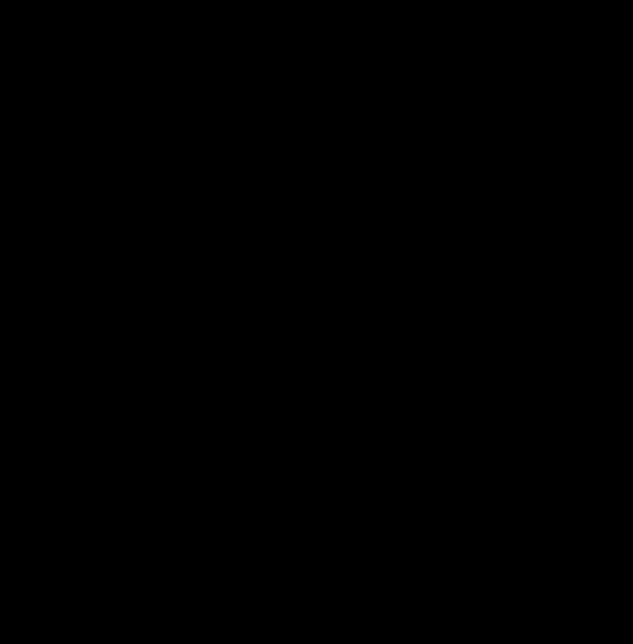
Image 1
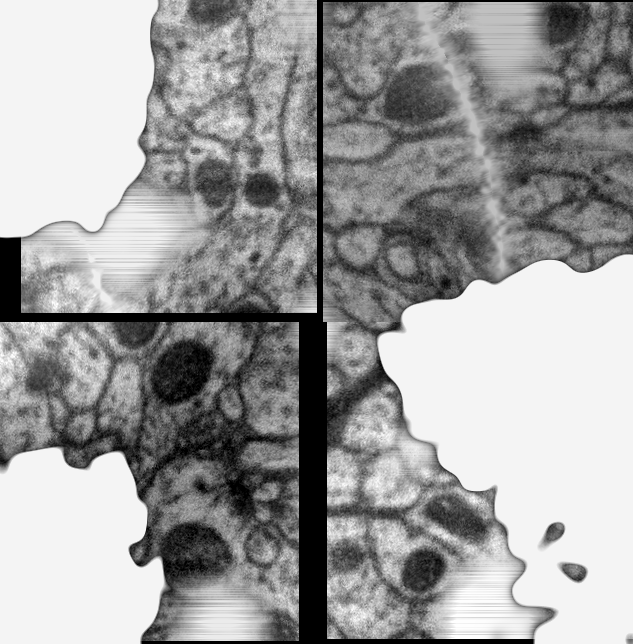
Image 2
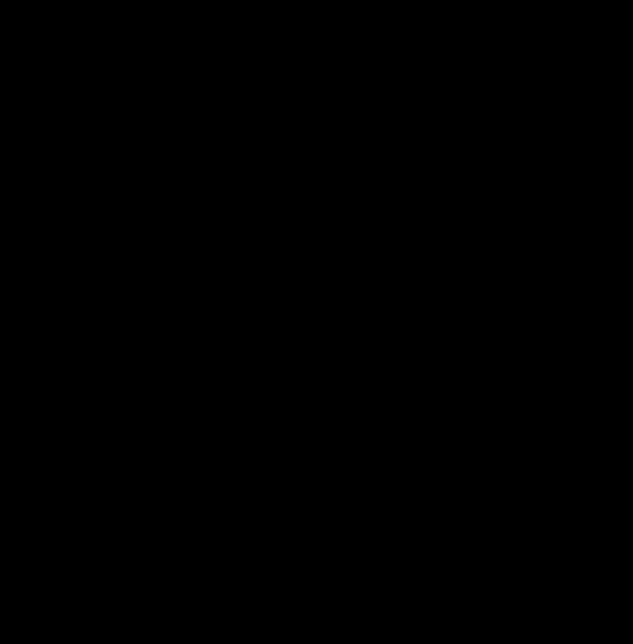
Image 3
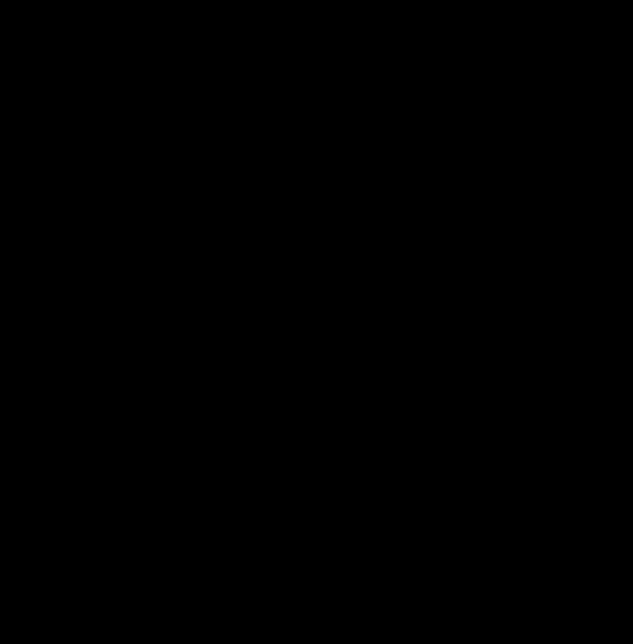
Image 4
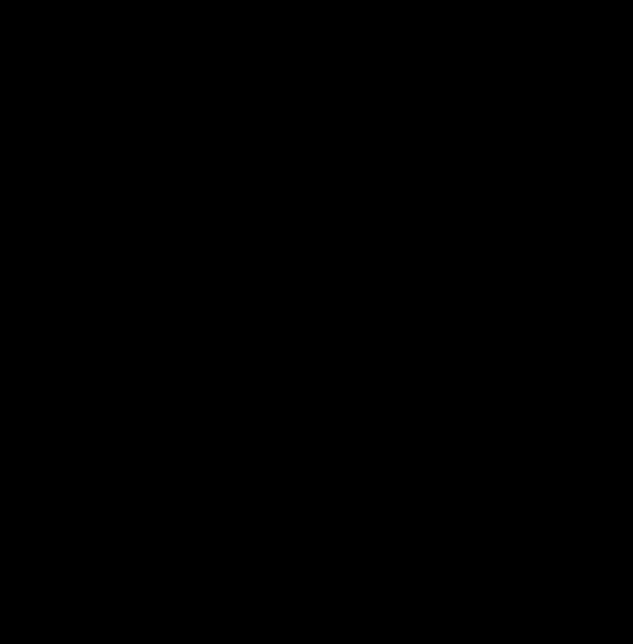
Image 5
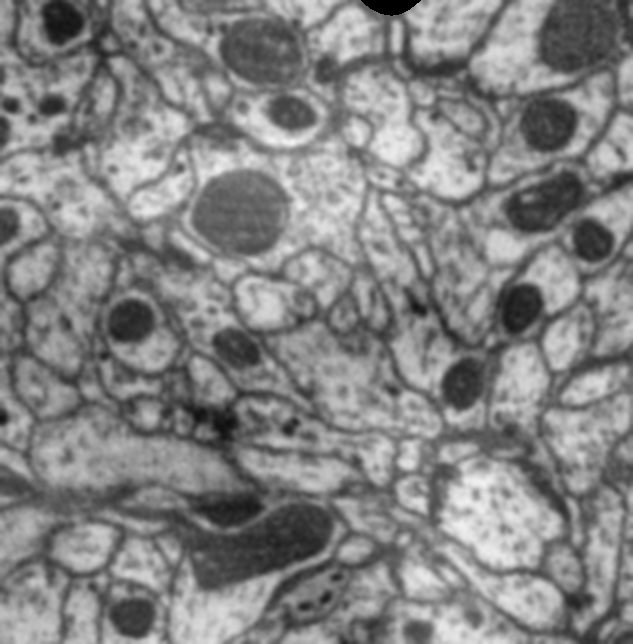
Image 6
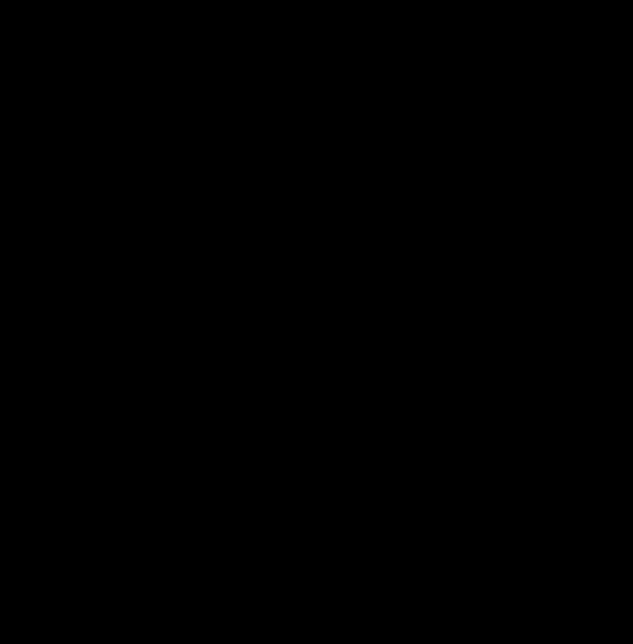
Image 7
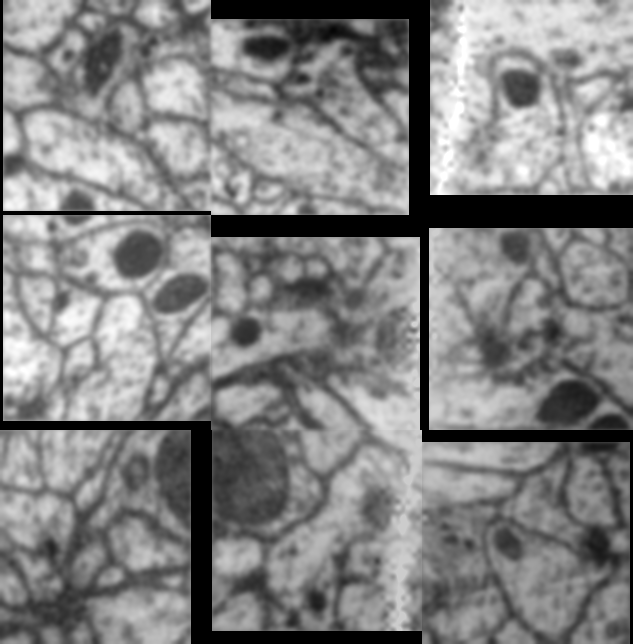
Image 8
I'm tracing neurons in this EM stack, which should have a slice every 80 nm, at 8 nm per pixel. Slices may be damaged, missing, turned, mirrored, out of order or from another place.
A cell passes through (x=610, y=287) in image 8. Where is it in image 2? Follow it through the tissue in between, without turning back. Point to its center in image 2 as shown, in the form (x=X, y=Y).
(x=609, y=77)

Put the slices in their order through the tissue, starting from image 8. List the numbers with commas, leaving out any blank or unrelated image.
8, 2, 6

